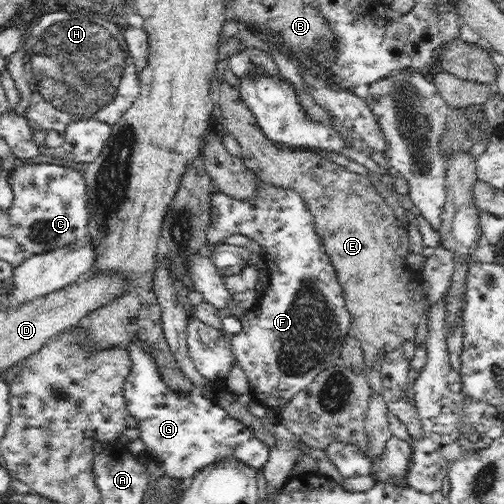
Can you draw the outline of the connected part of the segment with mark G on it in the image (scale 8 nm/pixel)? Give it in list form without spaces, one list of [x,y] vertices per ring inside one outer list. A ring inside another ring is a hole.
[[[134,338],[127,348],[131,359],[131,372],[126,378],[123,386],[123,397],[125,405],[130,415],[138,422],[140,438],[144,442],[146,454],[163,466],[165,474],[174,478],[182,478],[184,483],[194,478],[194,474],[208,464],[226,460],[226,458],[236,458],[240,462],[251,466],[254,469],[263,468],[268,462],[269,448],[252,431],[239,420],[230,416],[216,401],[208,399],[202,392],[194,394],[174,394],[168,389],[166,383],[161,378],[158,366],[152,353],[143,345],[139,338]]]

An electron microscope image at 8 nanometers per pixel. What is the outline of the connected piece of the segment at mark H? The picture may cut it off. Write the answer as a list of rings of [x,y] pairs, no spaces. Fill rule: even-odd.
[[[76,8],[76,12],[70,12],[70,10],[56,11],[51,13],[45,13],[39,20],[36,21],[36,26],[32,28],[32,32],[26,37],[25,40],[25,71],[29,78],[29,89],[33,92],[29,104],[24,110],[24,117],[30,125],[30,129],[33,131],[36,129],[44,130],[56,130],[56,132],[64,135],[68,122],[72,122],[75,119],[98,119],[100,122],[106,122],[110,126],[116,124],[120,117],[132,106],[132,103],[136,100],[136,97],[140,94],[139,77],[137,76],[138,69],[133,62],[133,58],[129,54],[128,45],[124,40],[123,30],[112,22],[110,15],[109,20],[96,17],[94,12],[84,11],[83,9]]]

